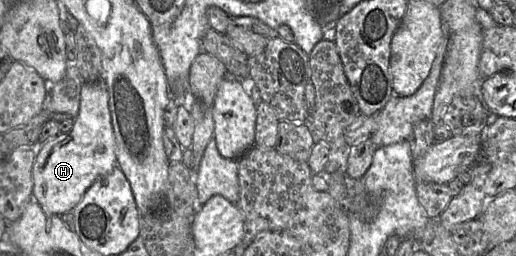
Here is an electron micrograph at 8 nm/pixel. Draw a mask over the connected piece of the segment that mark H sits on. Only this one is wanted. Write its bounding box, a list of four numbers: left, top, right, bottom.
[32,79,117,215]

